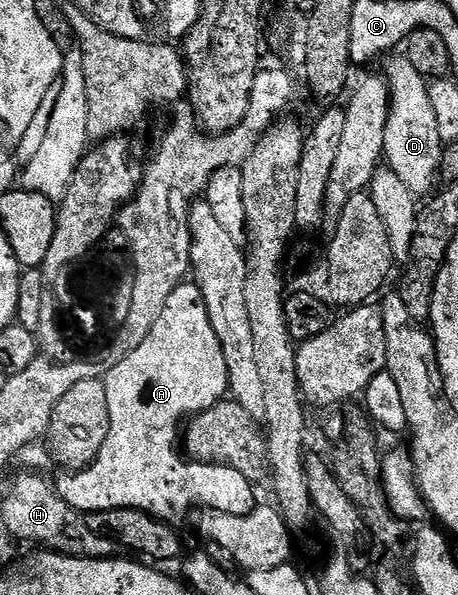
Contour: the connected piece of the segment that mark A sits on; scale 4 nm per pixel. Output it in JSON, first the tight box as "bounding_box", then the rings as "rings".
{"bounding_box":[59,282,255,522],"rings":[[[182,282],[171,294],[171,298],[165,307],[165,315],[162,320],[157,323],[155,330],[151,330],[149,337],[147,337],[135,350],[131,350],[131,354],[120,357],[116,363],[117,365],[110,370],[109,376],[107,372],[109,408],[113,413],[113,425],[109,431],[109,437],[107,438],[107,442],[103,446],[100,455],[97,456],[96,460],[94,460],[88,468],[83,468],[74,471],[72,474],[66,475],[69,477],[67,477],[62,484],[59,484],[59,491],[61,495],[64,496],[65,501],[68,502],[72,508],[76,508],[77,511],[86,514],[106,512],[107,510],[115,510],[116,508],[138,508],[144,512],[150,512],[152,516],[157,516],[160,520],[167,520],[170,522],[176,521],[176,516],[187,515],[192,508],[209,508],[205,510],[212,510],[213,512],[230,512],[231,514],[247,514],[248,512],[253,511],[255,507],[255,501],[253,501],[253,488],[255,488],[254,481],[248,480],[248,478],[239,470],[228,468],[222,464],[207,464],[198,462],[193,458],[186,459],[182,449],[179,447],[179,428],[177,432],[177,423],[179,423],[181,419],[184,421],[186,418],[192,418],[199,412],[208,412],[209,409],[216,408],[222,400],[226,399],[227,393],[229,392],[227,358],[224,354],[224,347],[215,332],[215,326],[209,317],[209,311],[205,305],[205,298],[201,293],[200,284],[196,282]]]}

